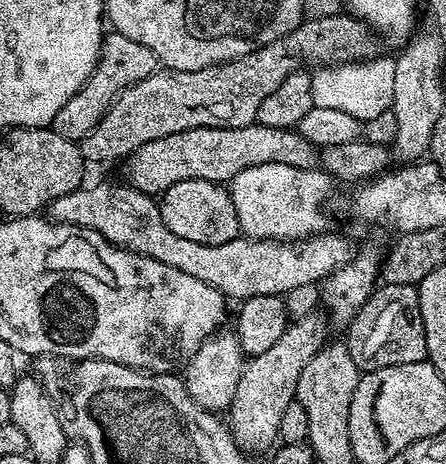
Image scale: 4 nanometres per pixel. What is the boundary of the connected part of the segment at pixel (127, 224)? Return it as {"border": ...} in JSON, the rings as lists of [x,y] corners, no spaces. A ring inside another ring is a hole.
{"border":[[[126,183],[89,185],[74,189],[69,195],[61,195],[61,199],[57,199],[50,205],[50,216],[64,225],[80,225],[97,231],[122,249],[152,257],[161,263],[169,263],[169,267],[177,267],[177,271],[185,271],[185,275],[193,275],[193,279],[201,279],[201,283],[209,283],[211,287],[217,287],[228,299],[239,297],[238,300],[244,302],[257,295],[277,297],[293,291],[293,287],[302,287],[304,283],[319,285],[333,271],[337,271],[345,262],[350,261],[353,256],[350,243],[345,238],[331,233],[332,231],[292,241],[256,241],[240,235],[234,237],[229,243],[220,245],[193,243],[193,239],[181,239],[181,235],[173,235],[173,231],[165,227],[165,219],[161,219],[161,211],[154,196],[137,191]]]}

